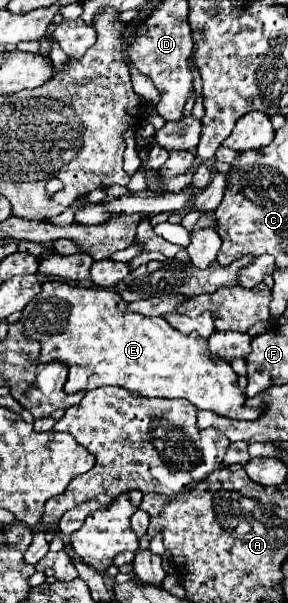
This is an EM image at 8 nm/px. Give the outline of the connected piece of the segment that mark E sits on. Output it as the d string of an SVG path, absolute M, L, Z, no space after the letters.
M57 280L45 282L43 306L37 306L37 300L29 302L21 320L25 324L27 336L41 342L41 362L61 360L69 366L69 378L65 384L67 394L81 390L87 392L99 386L119 386L135 396L145 398L185 398L197 410L211 410L219 416L235 420L257 420L265 412L265 408L243 408L247 398L237 384L237 374L227 360L215 358L209 352L205 338L199 334L183 334L163 318L141 318L141 314L129 312L127 302L123 302L115 290L77 288Z

